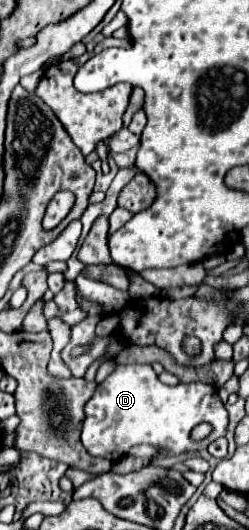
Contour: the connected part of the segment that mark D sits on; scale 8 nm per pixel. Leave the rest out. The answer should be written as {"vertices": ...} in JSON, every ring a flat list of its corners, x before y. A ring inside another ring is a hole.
{"vertices":[[136,363,134,365,118,365,96,387,96,393,86,403,84,413,86,413,86,419,82,425,82,443,84,443,86,451,94,457,104,457,112,463,126,457,128,451,140,443,160,447,164,451,164,457,178,457,188,451,204,451,212,441,216,441,218,437,224,437,226,427,228,427,228,411,226,411,222,399,218,397,218,389,214,385,196,381,196,383,178,383,172,387,172,385,160,383,158,375,154,373,154,369,150,365,136,365],[202,421,214,425,212,441,198,441,196,443,190,439,190,431]]}

